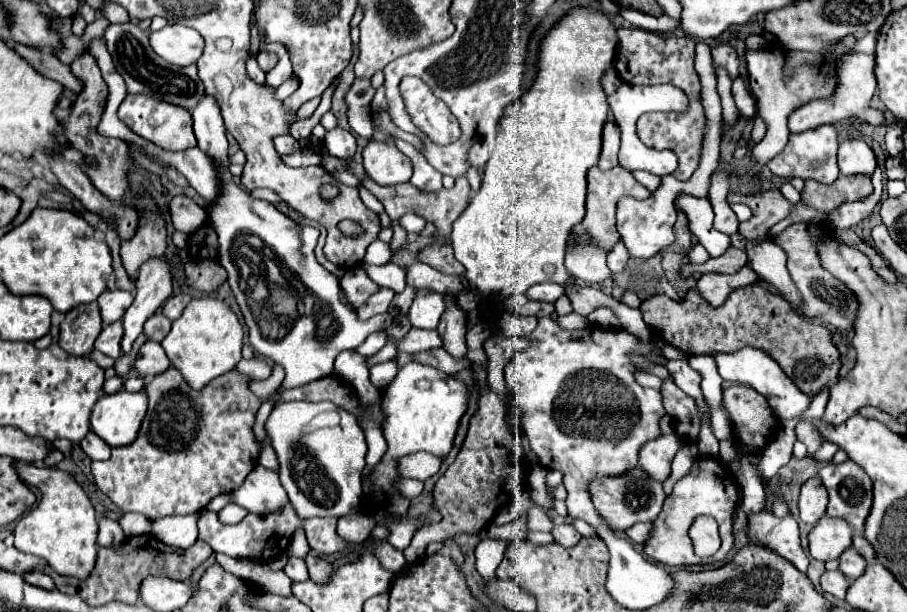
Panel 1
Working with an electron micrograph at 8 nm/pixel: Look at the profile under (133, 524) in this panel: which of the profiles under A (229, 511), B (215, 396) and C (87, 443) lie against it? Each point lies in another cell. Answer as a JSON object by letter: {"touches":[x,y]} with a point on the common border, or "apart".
{"A":"apart","B":{"touches":[138,513]},"C":"apart"}

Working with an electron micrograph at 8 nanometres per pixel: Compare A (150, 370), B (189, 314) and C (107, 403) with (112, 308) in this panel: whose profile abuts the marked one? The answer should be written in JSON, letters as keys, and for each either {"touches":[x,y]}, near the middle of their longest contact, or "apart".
{"A":"apart","B":"apart","C":"apart"}

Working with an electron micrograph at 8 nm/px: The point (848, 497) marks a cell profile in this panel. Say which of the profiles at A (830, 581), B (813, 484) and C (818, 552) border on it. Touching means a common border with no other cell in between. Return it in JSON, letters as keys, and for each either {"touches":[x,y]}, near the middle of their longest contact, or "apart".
{"A":"apart","B":{"touches":[827,493]},"C":{"touches":[842,519]}}

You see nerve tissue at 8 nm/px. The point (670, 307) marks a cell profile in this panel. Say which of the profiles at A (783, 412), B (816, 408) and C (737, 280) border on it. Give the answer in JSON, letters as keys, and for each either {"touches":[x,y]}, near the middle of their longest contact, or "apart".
{"A":{"touches":[772,359]},"B":{"touches":[820,390]},"C":{"touches":[725,299]}}

